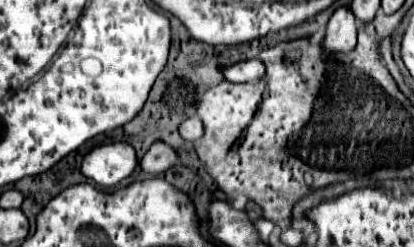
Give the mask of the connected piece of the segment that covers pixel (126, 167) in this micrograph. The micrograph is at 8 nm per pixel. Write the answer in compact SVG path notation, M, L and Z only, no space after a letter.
M110 143L92 149L82 161L82 173L96 185L108 189L122 183L136 169L136 153L128 143Z

